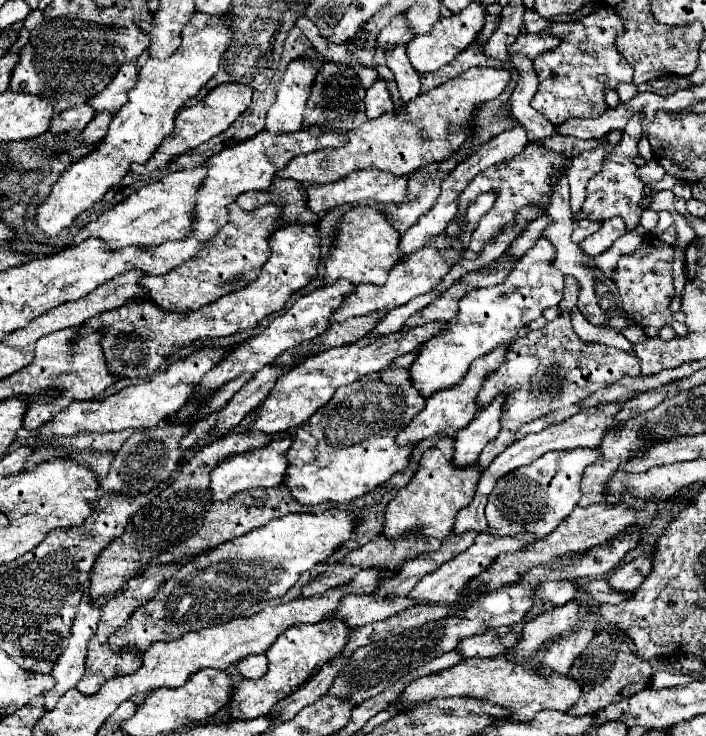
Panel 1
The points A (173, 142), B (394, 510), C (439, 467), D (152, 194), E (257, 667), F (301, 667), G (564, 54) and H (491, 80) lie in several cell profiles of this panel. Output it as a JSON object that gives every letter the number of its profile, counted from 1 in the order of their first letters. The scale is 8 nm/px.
{"A":1,"B":2,"C":2,"D":3,"E":4,"F":5,"G":6,"H":7}

